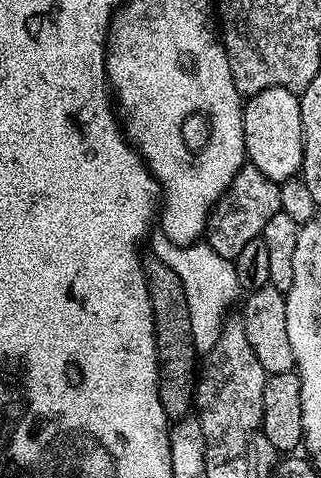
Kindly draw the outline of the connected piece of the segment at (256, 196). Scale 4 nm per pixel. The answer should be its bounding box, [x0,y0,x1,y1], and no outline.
[205,163,280,260]

